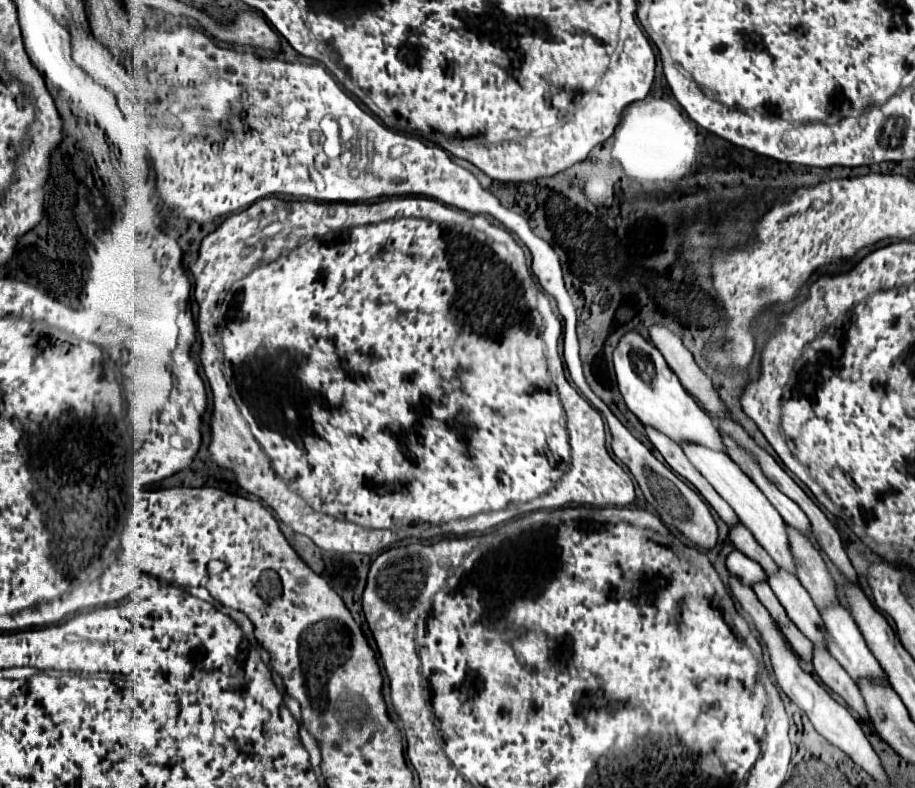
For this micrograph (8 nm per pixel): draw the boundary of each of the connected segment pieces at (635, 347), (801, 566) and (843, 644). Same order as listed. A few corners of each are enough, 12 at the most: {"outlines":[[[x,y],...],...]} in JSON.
{"outlines":[[[637,330],[613,352],[623,400],[675,442],[725,450],[709,414]],[[787,526],[797,578],[815,606],[839,600],[821,554]],[[819,610],[829,652],[851,678],[885,676],[851,614]]]}

